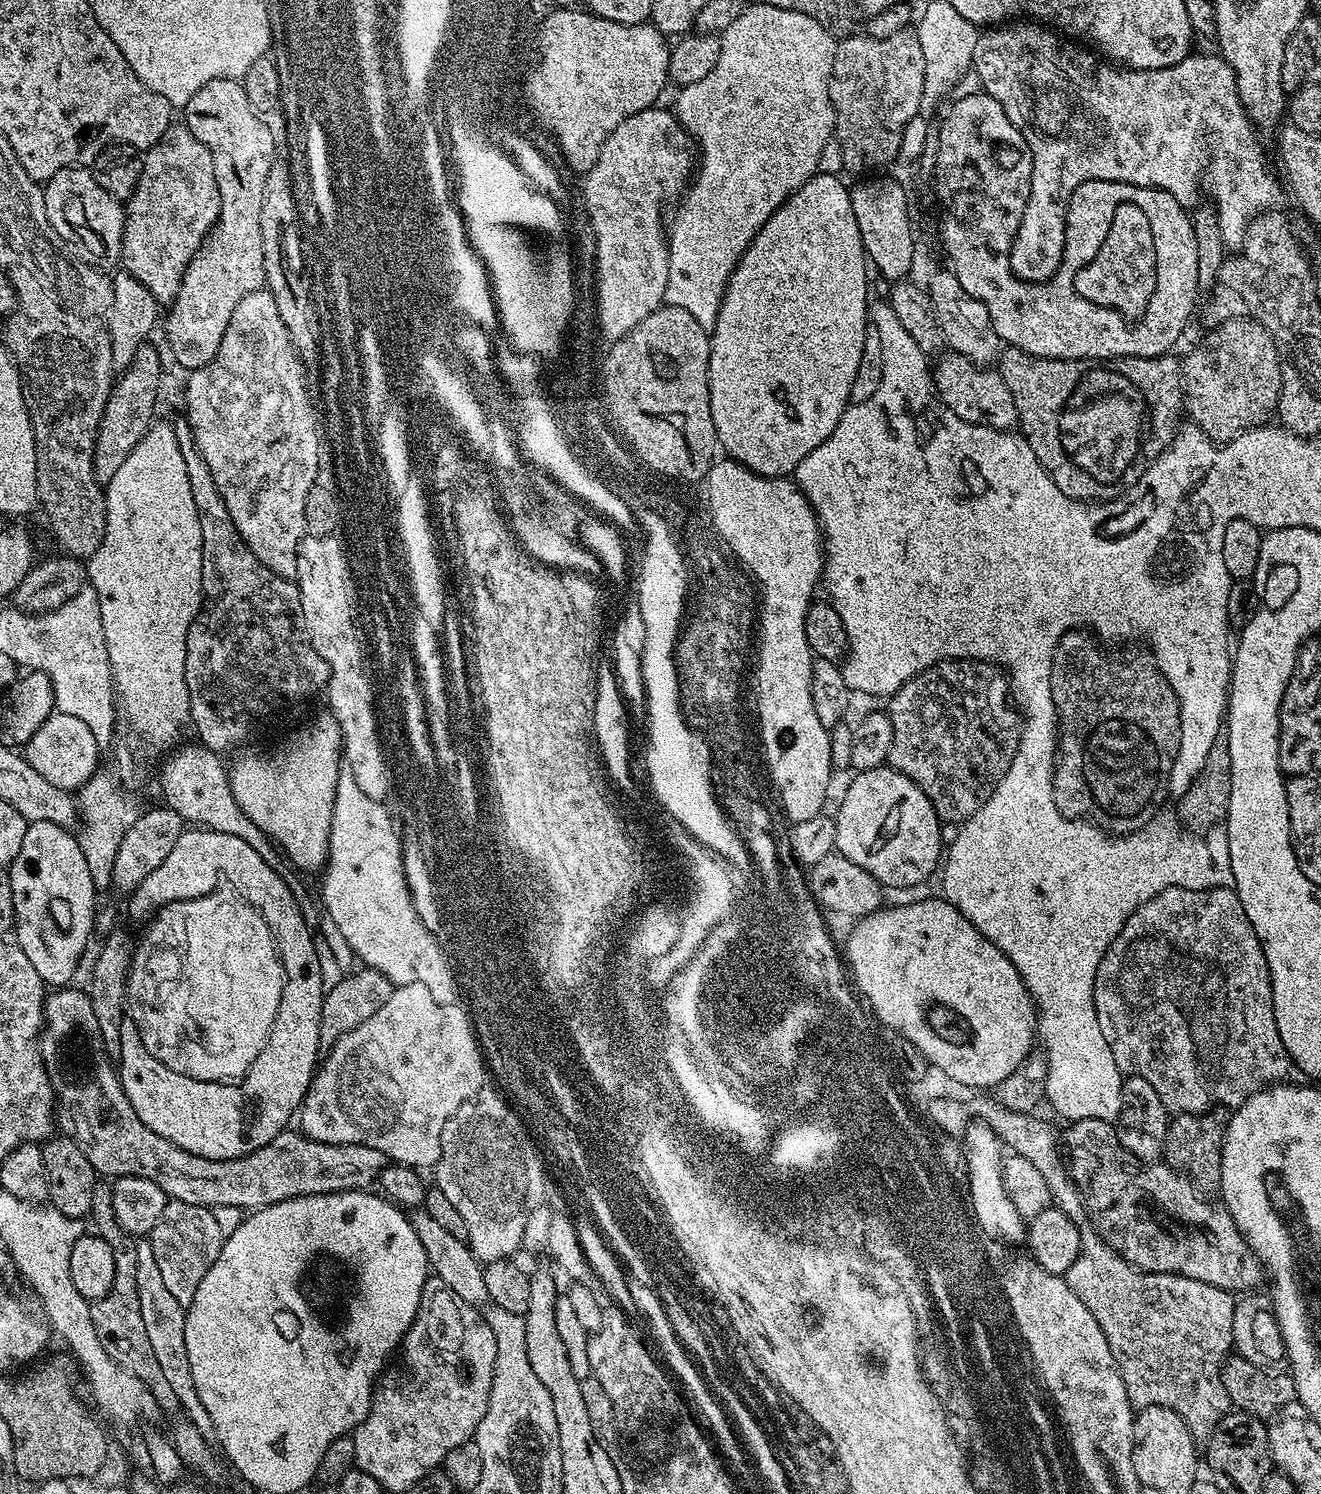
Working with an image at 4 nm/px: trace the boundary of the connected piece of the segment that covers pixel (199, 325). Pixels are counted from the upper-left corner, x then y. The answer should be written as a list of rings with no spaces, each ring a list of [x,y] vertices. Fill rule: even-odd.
[[[240,80],[206,82],[206,86],[198,90],[198,94],[194,94],[182,105],[182,112],[184,127],[194,134],[194,138],[198,138],[198,142],[206,146],[206,150],[210,150],[220,195],[220,217],[200,245],[196,256],[189,262],[178,292],[167,309],[168,321],[164,324],[168,331],[168,348],[172,351],[173,358],[187,370],[195,370],[206,366],[212,361],[214,354],[218,354],[218,346],[222,346],[222,334],[226,334],[226,326],[230,322],[230,314],[234,314],[234,306],[238,306],[238,302],[242,302],[246,294],[261,291],[265,287],[264,240],[259,228],[259,214],[267,176],[277,161],[276,136],[268,129],[269,121],[256,112],[246,98]]]

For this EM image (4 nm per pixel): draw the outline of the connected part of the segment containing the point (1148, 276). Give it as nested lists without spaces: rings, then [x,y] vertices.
[[[1121,205],[1111,220],[1098,253],[1075,276],[1075,286],[1080,299],[1087,305],[1110,306],[1117,315],[1137,320],[1145,312],[1154,292],[1156,268],[1149,218],[1133,205]]]

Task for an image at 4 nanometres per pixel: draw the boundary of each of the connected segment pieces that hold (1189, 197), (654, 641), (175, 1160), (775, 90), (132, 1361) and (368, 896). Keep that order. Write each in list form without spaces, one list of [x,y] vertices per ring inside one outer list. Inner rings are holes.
[[[1008,22],[1003,26],[992,26],[980,32],[978,42],[974,46],[972,68],[978,74],[978,78],[982,78],[983,91],[993,96],[1002,106],[1002,110],[1006,110],[1006,118],[1010,118],[1010,122],[1014,122],[1014,126],[1022,134],[1026,146],[1032,151],[1032,184],[1028,188],[1028,201],[1024,207],[1022,222],[1018,226],[1016,237],[1010,246],[1010,254],[1008,255],[1016,279],[1025,280],[1028,284],[1047,284],[1052,275],[1058,271],[1064,246],[1064,214],[1068,210],[1068,200],[1072,197],[1073,190],[1088,180],[1109,180],[1110,182],[1122,182],[1143,188],[1160,188],[1166,194],[1173,196],[1183,208],[1191,209],[1197,203],[1195,200],[1200,196],[1200,180],[1196,175],[1199,174],[1200,168],[1204,168],[1208,164],[1208,173],[1204,176],[1204,184],[1208,187],[1209,194],[1212,195],[1210,204],[1216,210],[1222,239],[1228,246],[1241,244],[1244,240],[1244,229],[1265,207],[1264,160],[1260,157],[1259,146],[1256,145],[1258,132],[1252,121],[1244,113],[1244,107],[1236,89],[1236,71],[1219,54],[1213,54],[1213,56],[1196,55],[1190,54],[1182,62],[1169,68],[1138,70],[1137,68],[1130,69],[1117,66],[1115,63],[1101,58],[1095,51],[1084,46],[1077,46],[1071,39],[1065,38],[1053,29],[1041,26],[1036,22]]]
[[[644,604],[644,620],[648,620],[648,656],[644,656],[644,673],[648,680],[642,684],[642,696],[647,716],[644,738],[651,741],[652,779],[661,799],[669,801],[669,807],[700,836],[701,842],[720,848],[722,858],[732,859],[745,867],[751,863],[748,848],[738,838],[716,798],[709,746],[703,735],[693,732],[687,725],[681,703],[676,700],[672,672],[676,669],[675,644],[683,618],[684,612],[676,612],[676,604]],[[696,799],[700,810],[693,810],[692,801]]]
[[[61,987],[53,991],[56,992],[53,996],[51,993],[45,999],[44,1026],[38,1043],[40,1056],[44,1059],[44,1069],[48,1071],[52,1083],[55,1123],[65,1137],[77,1144],[101,1177],[145,1176],[150,1178],[150,1182],[158,1182],[166,1195],[178,1202],[211,1209],[218,1206],[238,1206],[245,1210],[265,1208],[299,1196],[368,1190],[379,1181],[380,1172],[390,1162],[388,1156],[382,1154],[382,1150],[374,1150],[374,1146],[361,1144],[327,1144],[310,1140],[299,1130],[282,1131],[273,1140],[266,1142],[266,1146],[229,1160],[211,1160],[198,1154],[190,1154],[190,1150],[174,1146],[170,1138],[154,1134],[154,1130],[150,1130],[150,1126],[146,1126],[142,1118],[134,1114],[134,1106],[130,1106],[130,1098],[126,1098],[126,1090],[122,1090],[120,1073],[114,1060],[107,1054],[101,1027],[98,1026],[87,991],[80,989],[79,992],[72,987]]]
[[[760,2],[760,4],[750,5],[749,8],[747,5],[741,10],[734,18],[734,22],[730,22],[730,26],[726,26],[726,30],[719,33],[719,38],[718,66],[714,66],[714,70],[710,70],[710,74],[706,74],[706,78],[685,84],[677,91],[680,93],[676,96],[674,111],[680,120],[680,125],[688,131],[698,149],[698,167],[695,169],[686,191],[679,197],[678,203],[680,205],[676,208],[676,217],[673,220],[671,217],[666,228],[668,273],[672,275],[672,280],[666,280],[664,295],[669,298],[671,307],[686,310],[686,314],[692,315],[698,321],[698,326],[709,330],[714,326],[718,316],[730,274],[736,269],[736,264],[742,258],[742,254],[750,246],[750,242],[756,237],[758,230],[762,230],[762,226],[766,226],[769,218],[811,176],[817,175],[822,150],[825,149],[827,143],[834,140],[836,130],[835,110],[830,100],[830,76],[838,40],[826,30],[822,30],[822,26],[818,26],[818,22],[814,22],[814,18],[806,18],[806,14],[798,14],[794,10],[782,10],[778,6],[770,6],[766,2]]]
[[[104,1214],[100,1220],[98,1235],[108,1243],[110,1250],[114,1250],[115,1272],[110,1294],[106,1294],[91,1305],[92,1320],[95,1330],[98,1330],[98,1338],[101,1339],[102,1346],[114,1362],[124,1367],[130,1374],[137,1375],[142,1382],[148,1385],[149,1391],[158,1404],[159,1411],[164,1414],[168,1412],[169,1424],[166,1428],[170,1433],[174,1450],[178,1452],[182,1463],[189,1469],[200,1468],[200,1464],[208,1460],[210,1444],[202,1438],[197,1426],[194,1426],[194,1422],[180,1407],[177,1395],[166,1382],[165,1375],[158,1366],[158,1359],[154,1356],[154,1349],[150,1346],[145,1323],[142,1322],[142,1309],[139,1305],[137,1275],[135,1274],[137,1241],[127,1232],[122,1231],[108,1214]]]
[[[341,753],[328,839],[328,862],[322,869],[324,881],[320,884],[324,908],[332,919],[329,920],[331,927],[342,930],[361,965],[396,980],[424,980],[440,996],[449,997],[450,986],[439,985],[444,977],[444,962],[439,958],[430,932],[418,918],[408,879],[404,877],[407,867],[402,846],[403,819],[360,787],[354,771],[350,772],[348,768],[348,759]]]

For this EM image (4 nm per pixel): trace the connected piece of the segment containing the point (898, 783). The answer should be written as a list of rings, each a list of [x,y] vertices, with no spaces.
[[[887,766],[856,772],[853,777],[840,800],[840,809],[834,812],[835,851],[850,858],[854,866],[862,866],[885,889],[922,883],[942,864],[942,821],[930,798],[906,774]]]

